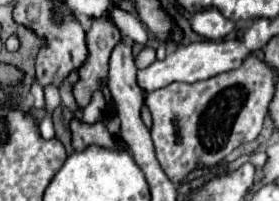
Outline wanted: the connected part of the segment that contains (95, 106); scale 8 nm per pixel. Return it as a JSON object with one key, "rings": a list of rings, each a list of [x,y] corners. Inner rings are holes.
{"rings":[[[101,89],[93,91],[91,103],[83,109],[83,121],[85,121],[85,123],[95,123],[95,121],[99,121],[99,119],[103,117],[103,113],[105,113],[105,107],[107,107],[107,101],[105,101],[105,97],[103,97],[103,91],[101,91]]]}

